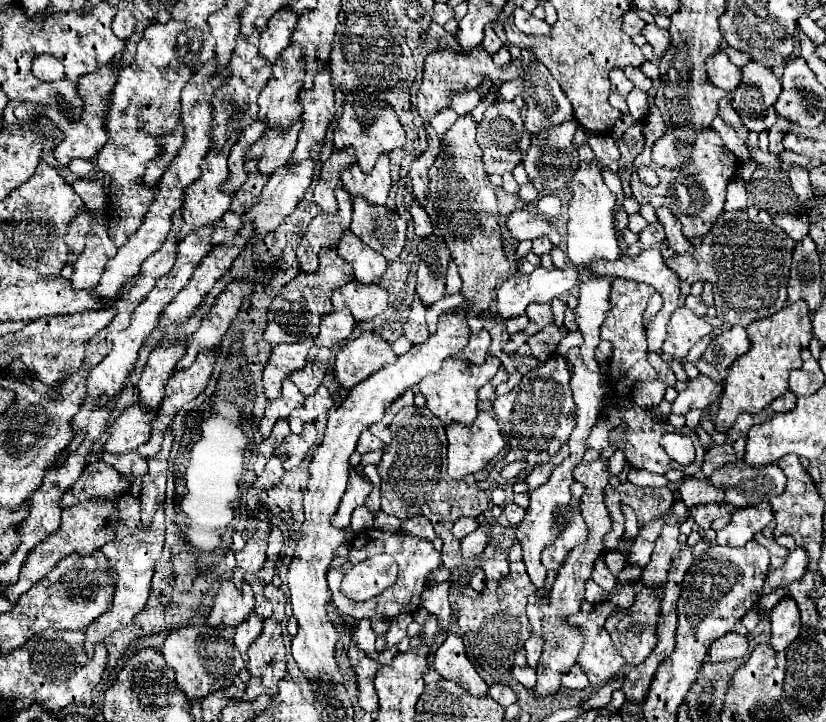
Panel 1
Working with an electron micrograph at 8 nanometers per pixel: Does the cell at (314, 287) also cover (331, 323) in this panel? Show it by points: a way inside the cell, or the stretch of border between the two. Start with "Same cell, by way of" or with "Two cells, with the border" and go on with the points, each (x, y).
Two cells, with the border (316, 337), (319, 334), (321, 317), (324, 317), (324, 314), (329, 314), (330, 312), (333, 312), (333, 309)

